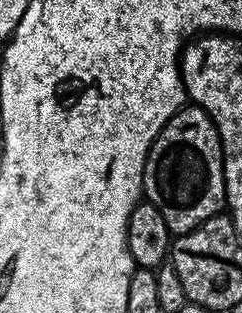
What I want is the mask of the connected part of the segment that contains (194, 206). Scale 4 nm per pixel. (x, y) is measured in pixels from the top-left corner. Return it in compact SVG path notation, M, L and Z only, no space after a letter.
M187 103L177 109L164 123L160 135L152 143L146 156L142 172L142 192L145 200L160 211L164 223L168 223L171 234L181 235L200 227L208 219L219 216L226 205L226 180L224 179L224 163L222 162L222 140L218 134L214 120L198 105Z

